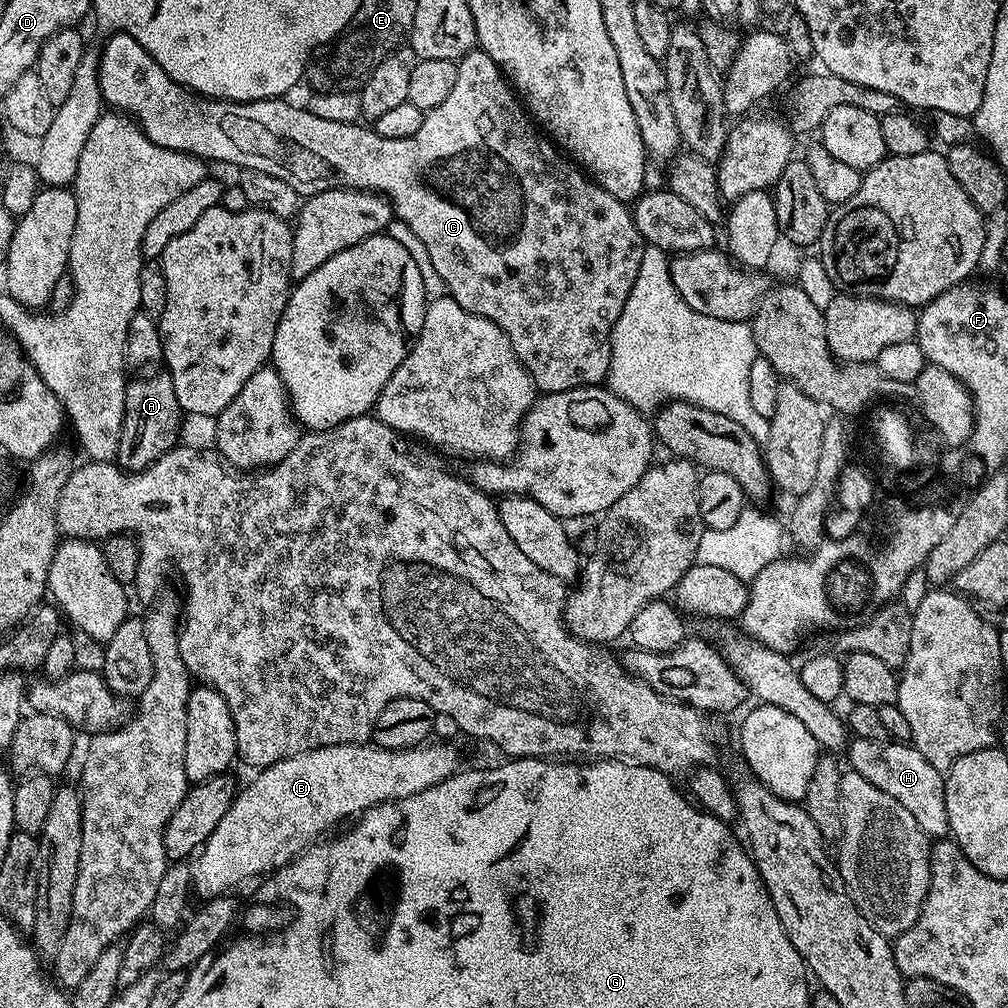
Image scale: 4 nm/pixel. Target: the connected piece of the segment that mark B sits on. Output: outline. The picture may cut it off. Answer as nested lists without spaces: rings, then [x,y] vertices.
[[[368,742],[335,744],[294,754],[274,762],[268,768],[259,769],[253,775],[256,777],[245,788],[243,785],[237,791],[230,810],[226,810],[222,822],[218,822],[214,834],[210,834],[210,838],[195,857],[192,864],[195,895],[200,895],[199,899],[205,901],[231,893],[236,890],[232,888],[254,879],[255,876],[263,877],[292,863],[305,848],[331,833],[335,824],[343,825],[367,812],[369,808],[377,808],[391,800],[402,800],[450,778],[461,767],[460,756],[451,747],[453,745],[448,742],[425,742],[419,748],[403,748],[391,752],[388,748],[378,748]]]

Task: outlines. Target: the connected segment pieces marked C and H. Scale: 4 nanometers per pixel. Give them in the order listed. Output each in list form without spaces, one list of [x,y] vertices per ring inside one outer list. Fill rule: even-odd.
[[[120,32],[103,41],[100,50],[100,69],[98,78],[101,82],[101,98],[109,109],[132,117],[140,129],[154,142],[163,148],[175,152],[186,152],[189,156],[198,156],[205,162],[221,160],[224,164],[237,164],[237,169],[253,168],[262,170],[262,174],[270,174],[270,178],[282,178],[286,186],[294,186],[294,190],[302,198],[316,196],[331,188],[362,188],[366,192],[375,192],[384,197],[392,210],[395,219],[406,222],[414,234],[418,234],[418,242],[426,246],[430,254],[430,262],[434,262],[434,270],[442,277],[447,295],[458,302],[466,310],[479,316],[490,318],[508,335],[514,346],[514,354],[522,362],[522,366],[532,375],[532,380],[541,393],[561,392],[575,388],[600,386],[607,381],[610,370],[610,346],[612,345],[612,328],[622,314],[622,306],[626,306],[626,298],[630,298],[630,290],[634,290],[634,278],[638,278],[638,266],[642,266],[642,254],[646,247],[644,239],[638,234],[638,226],[634,222],[629,205],[625,201],[614,198],[601,184],[589,178],[533,121],[529,113],[522,107],[513,87],[504,79],[504,73],[490,58],[490,54],[479,50],[467,52],[457,63],[458,78],[450,89],[450,95],[434,110],[425,112],[421,128],[410,138],[382,138],[371,127],[357,122],[330,122],[326,118],[318,118],[310,114],[306,106],[300,108],[296,104],[287,104],[284,98],[274,100],[212,100],[208,96],[199,96],[188,88],[183,88],[156,59],[130,34]]]
[[[853,739],[846,748],[847,754],[847,767],[866,778],[866,782],[878,786],[878,790],[890,794],[894,802],[906,806],[906,810],[914,814],[918,826],[922,826],[928,837],[944,838],[949,835],[944,793],[945,773],[930,766],[930,762],[926,762],[926,758],[922,758],[920,751],[912,747],[911,743]]]

